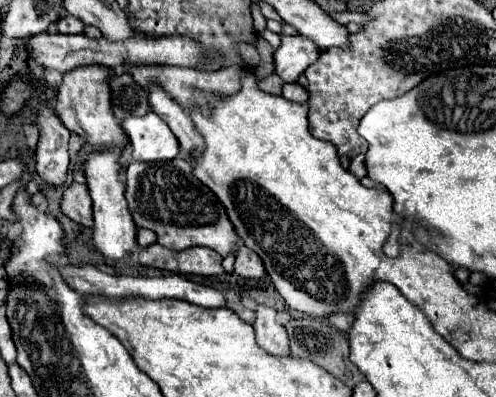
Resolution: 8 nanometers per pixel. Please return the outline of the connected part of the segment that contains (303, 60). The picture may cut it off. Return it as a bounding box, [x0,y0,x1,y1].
[267,19,320,84]

